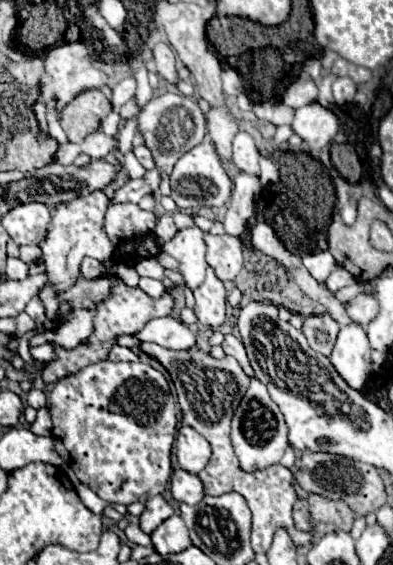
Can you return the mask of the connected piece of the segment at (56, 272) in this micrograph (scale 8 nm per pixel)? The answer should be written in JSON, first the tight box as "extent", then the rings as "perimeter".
{"extent":[41,192,115,294],"perimeter":[[[93,192],[89,196],[75,198],[69,204],[61,204],[55,210],[51,232],[45,240],[45,244],[41,246],[41,250],[43,250],[43,260],[47,266],[45,268],[47,284],[53,288],[56,294],[69,290],[77,282],[81,260],[85,256],[107,260],[111,256],[111,252],[115,250],[115,244],[109,240],[109,236],[103,230],[107,206],[109,206],[109,198],[105,196],[105,192]]]}

